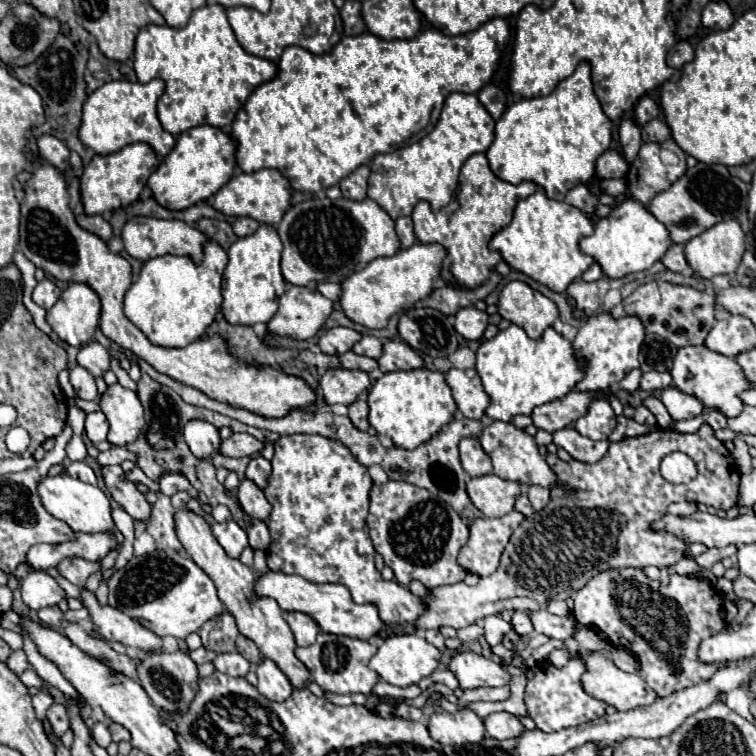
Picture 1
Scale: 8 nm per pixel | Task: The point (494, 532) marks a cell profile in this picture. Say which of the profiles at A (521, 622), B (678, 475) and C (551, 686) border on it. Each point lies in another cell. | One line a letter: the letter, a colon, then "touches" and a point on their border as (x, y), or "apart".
A: apart
B: apart
C: apart

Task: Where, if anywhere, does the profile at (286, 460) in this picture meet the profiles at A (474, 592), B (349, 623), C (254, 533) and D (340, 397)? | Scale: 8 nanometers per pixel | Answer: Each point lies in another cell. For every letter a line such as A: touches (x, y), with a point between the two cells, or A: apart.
A: touches (422, 611)
B: touches (334, 583)
C: touches (269, 534)
D: apart

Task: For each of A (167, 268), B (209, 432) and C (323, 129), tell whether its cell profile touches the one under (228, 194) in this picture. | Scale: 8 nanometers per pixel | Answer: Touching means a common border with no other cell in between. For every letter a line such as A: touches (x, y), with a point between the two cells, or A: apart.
A: apart
B: apart
C: touches (270, 167)

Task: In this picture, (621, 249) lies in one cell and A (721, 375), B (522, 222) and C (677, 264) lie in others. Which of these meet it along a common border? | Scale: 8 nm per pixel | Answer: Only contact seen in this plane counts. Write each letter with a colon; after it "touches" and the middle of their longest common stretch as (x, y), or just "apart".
A: apart
B: touches (587, 236)
C: touches (665, 251)

